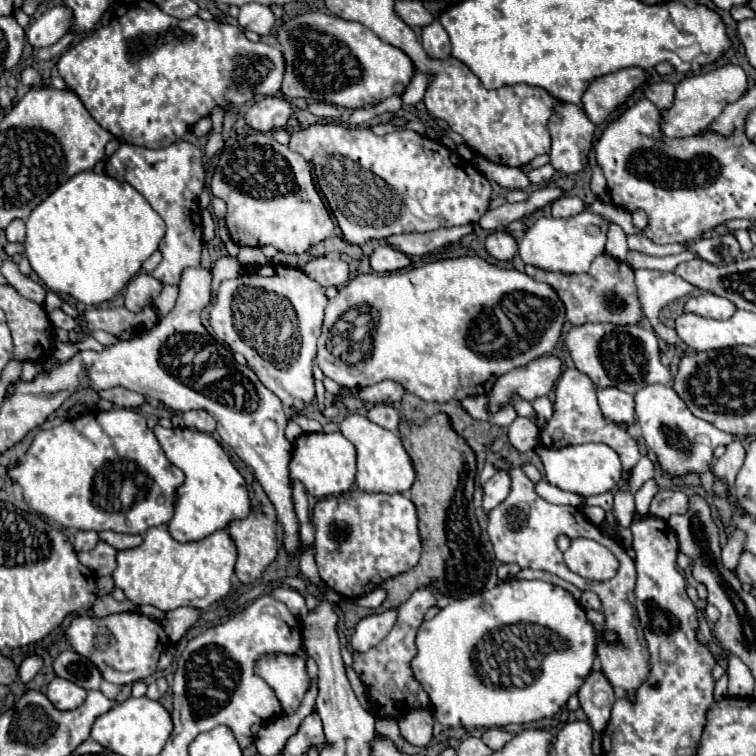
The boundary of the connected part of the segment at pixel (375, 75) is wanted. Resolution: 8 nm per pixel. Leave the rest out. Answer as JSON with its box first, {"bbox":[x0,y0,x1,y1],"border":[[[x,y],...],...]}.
{"bbox":[276,12,414,108],"border":[[[306,12],[294,18],[288,18],[278,30],[276,38],[282,46],[284,54],[284,82],[282,94],[286,98],[304,98],[336,104],[342,108],[366,108],[386,100],[392,94],[402,94],[414,76],[412,60],[396,46],[382,42],[372,30],[362,26],[360,22],[342,20],[324,12]]]}

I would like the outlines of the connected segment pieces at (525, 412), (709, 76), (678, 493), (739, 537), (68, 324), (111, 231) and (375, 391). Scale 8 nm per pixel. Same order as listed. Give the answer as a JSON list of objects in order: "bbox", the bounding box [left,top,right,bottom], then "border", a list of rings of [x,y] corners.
[{"bbox":[512,398,534,418],"border":[[[514,398],[514,402],[512,402],[512,406],[516,408],[516,412],[520,414],[520,416],[526,416],[526,418],[532,418],[532,414],[534,414],[534,408],[532,408],[532,404],[528,402],[528,400],[522,400],[522,398]]]},{"bbox":[660,64,748,138],"border":[[[732,64],[716,68],[706,74],[684,78],[682,82],[676,84],[672,106],[660,112],[660,132],[668,138],[684,138],[684,136],[694,136],[702,132],[712,120],[716,120],[716,116],[720,116],[720,112],[724,110],[724,104],[730,104],[732,100],[736,100],[736,96],[740,96],[744,88],[748,88],[746,74],[740,66],[732,66]]]},{"bbox":[650,488,688,520],"border":[[[674,488],[658,490],[650,506],[650,514],[660,520],[668,520],[670,516],[684,512],[688,512],[688,496],[682,490],[674,490]]]},{"bbox":[722,532,744,572],"border":[[[734,532],[728,542],[722,548],[722,564],[726,570],[734,572],[740,560],[740,552],[742,552],[742,542],[744,542],[744,534],[742,532]]]},{"bbox":[48,310,74,330],"border":[[[52,310],[48,314],[48,318],[50,318],[50,324],[54,328],[64,328],[64,330],[72,330],[74,328],[74,320],[70,316],[66,316],[62,310]]]},{"bbox":[24,170,164,306],"border":[[[86,170],[58,186],[44,202],[32,210],[26,220],[24,246],[32,270],[50,290],[72,296],[88,306],[96,306],[112,300],[128,284],[128,280],[140,270],[142,262],[158,248],[164,230],[164,220],[128,182],[118,182],[110,176]]]},{"bbox":[358,380,404,404],"border":[[[384,380],[366,388],[358,390],[358,400],[366,402],[366,404],[394,404],[402,398],[404,388],[400,388],[400,384],[392,382],[392,380]]]}]

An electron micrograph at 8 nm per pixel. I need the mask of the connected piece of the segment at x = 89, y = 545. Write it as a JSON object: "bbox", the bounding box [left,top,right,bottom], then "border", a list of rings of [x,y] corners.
{"bbox":[74,532,100,552],"border":[[[76,532],[76,542],[74,542],[74,550],[82,552],[82,550],[92,550],[96,544],[100,542],[96,532]]]}

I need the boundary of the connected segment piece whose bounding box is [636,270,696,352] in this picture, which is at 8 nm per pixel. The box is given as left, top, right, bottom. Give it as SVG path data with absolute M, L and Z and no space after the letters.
M636 270L636 288L642 312L650 320L654 332L664 342L680 348L682 352L688 352L688 346L676 336L676 332L658 320L658 312L662 306L692 294L696 288L672 272L658 270Z

